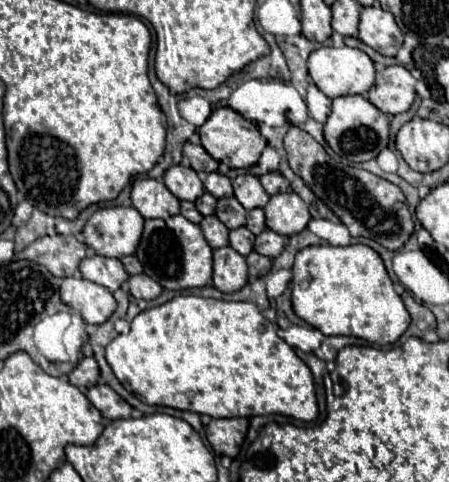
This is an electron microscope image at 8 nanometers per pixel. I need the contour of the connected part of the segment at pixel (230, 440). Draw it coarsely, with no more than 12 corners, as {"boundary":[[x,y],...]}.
{"boundary":[[212,419],[206,437],[216,455],[236,457],[248,419]]}

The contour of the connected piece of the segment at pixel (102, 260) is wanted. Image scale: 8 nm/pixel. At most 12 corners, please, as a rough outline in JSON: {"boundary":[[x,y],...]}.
{"boundary":[[86,257],[84,279],[110,291],[130,277],[118,259]]}

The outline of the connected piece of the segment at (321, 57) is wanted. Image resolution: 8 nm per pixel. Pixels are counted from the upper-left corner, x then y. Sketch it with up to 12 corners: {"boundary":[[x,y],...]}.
{"boundary":[[322,46],[308,73],[336,99],[374,85],[372,59],[354,47]]}

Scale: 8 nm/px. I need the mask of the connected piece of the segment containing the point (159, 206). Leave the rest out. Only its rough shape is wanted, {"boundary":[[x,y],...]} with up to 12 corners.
{"boundary":[[136,179],[132,205],[144,219],[180,213],[158,179]]}

